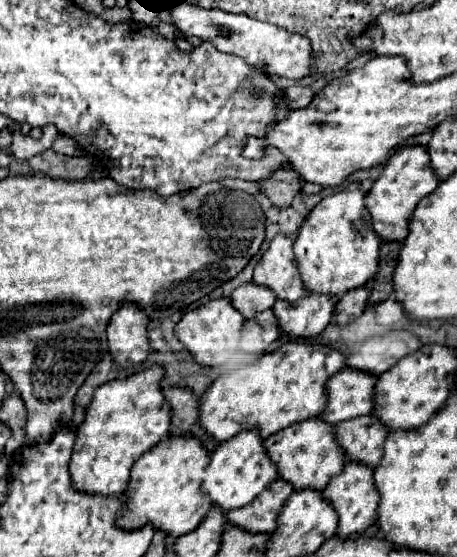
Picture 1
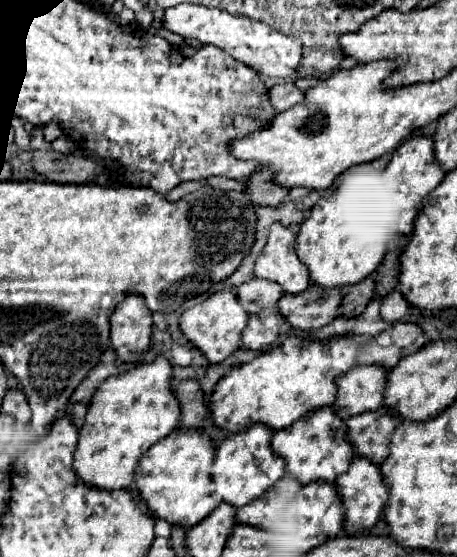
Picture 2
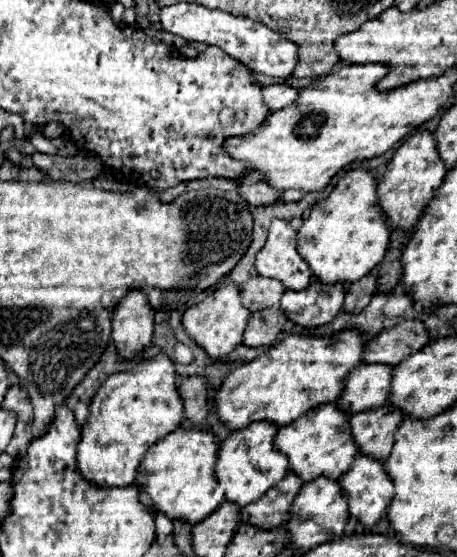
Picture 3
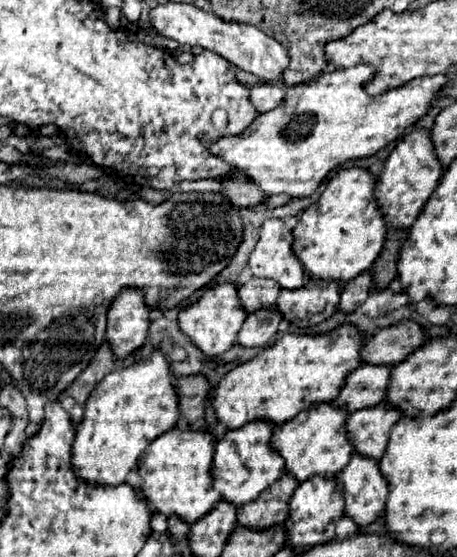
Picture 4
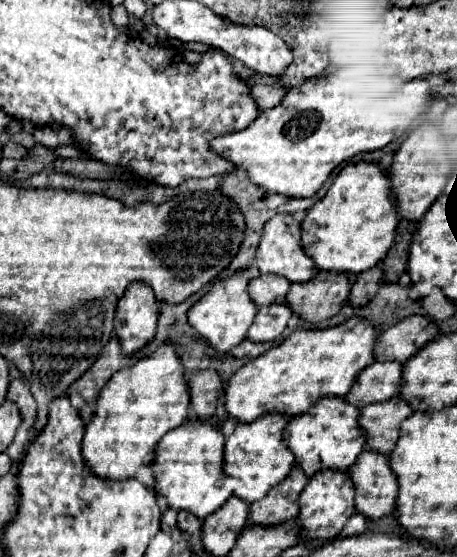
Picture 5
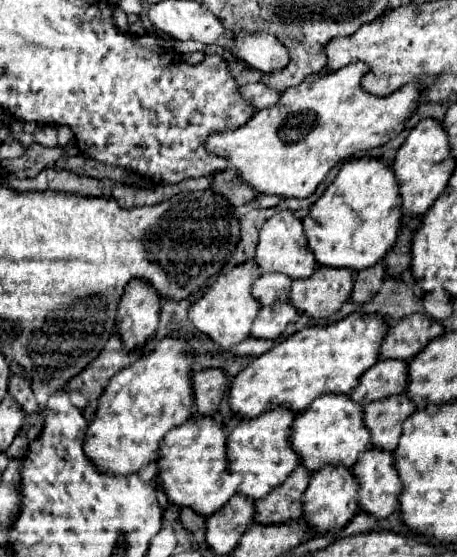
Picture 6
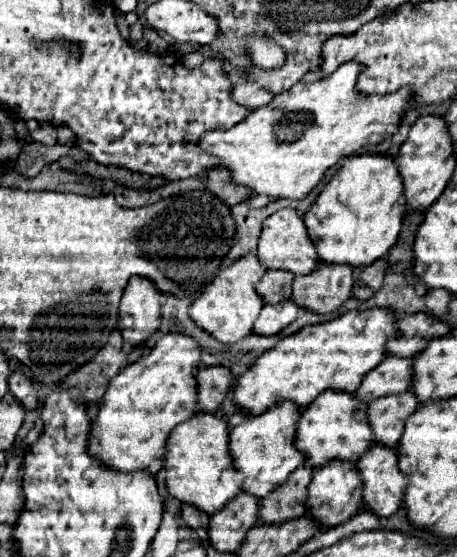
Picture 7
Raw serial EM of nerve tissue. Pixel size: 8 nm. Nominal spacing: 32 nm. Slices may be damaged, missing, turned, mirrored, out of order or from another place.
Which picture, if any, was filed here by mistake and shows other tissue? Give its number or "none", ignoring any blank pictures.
none

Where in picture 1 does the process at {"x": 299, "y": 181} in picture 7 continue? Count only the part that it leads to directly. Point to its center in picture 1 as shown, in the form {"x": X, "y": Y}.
{"x": 356, "y": 121}

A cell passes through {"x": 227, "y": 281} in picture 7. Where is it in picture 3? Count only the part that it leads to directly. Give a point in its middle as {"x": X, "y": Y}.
{"x": 218, "y": 324}

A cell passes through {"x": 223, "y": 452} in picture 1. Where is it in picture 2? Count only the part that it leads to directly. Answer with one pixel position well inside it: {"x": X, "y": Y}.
{"x": 246, "y": 466}

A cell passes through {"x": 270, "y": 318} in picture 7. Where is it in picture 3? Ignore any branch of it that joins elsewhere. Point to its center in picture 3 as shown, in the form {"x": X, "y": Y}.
{"x": 258, "y": 333}

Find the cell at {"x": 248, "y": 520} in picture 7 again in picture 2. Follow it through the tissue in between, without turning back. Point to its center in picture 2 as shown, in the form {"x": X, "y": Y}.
{"x": 206, "y": 543}

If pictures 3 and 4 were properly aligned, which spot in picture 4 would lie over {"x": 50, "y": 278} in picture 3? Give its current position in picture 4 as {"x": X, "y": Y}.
{"x": 43, "y": 280}

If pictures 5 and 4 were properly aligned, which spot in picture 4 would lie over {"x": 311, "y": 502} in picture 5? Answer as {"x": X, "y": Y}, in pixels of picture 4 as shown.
{"x": 303, "y": 504}

